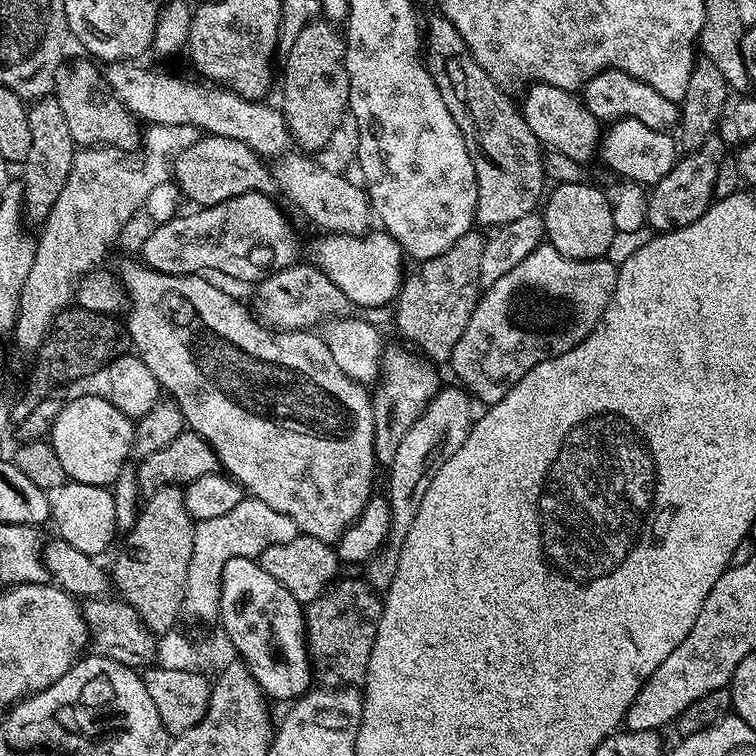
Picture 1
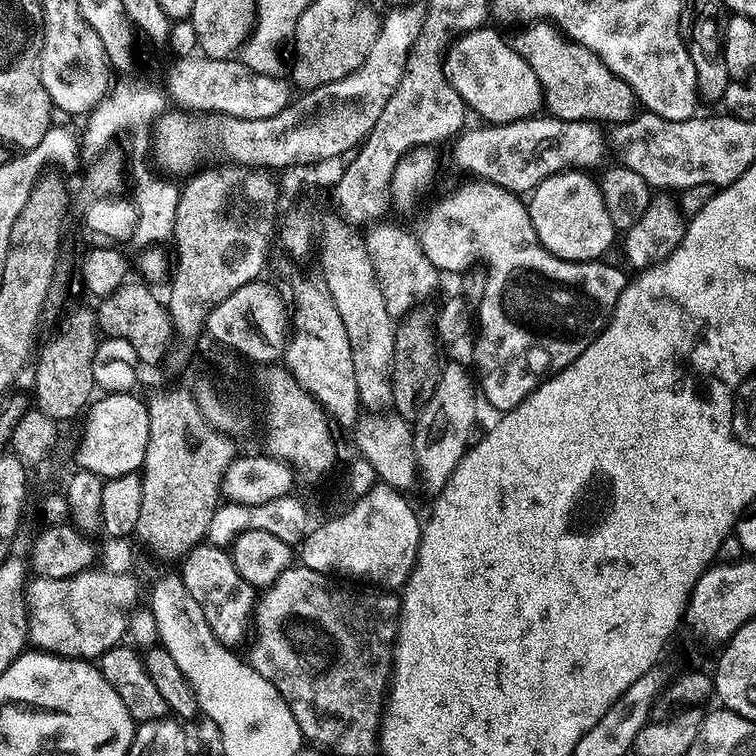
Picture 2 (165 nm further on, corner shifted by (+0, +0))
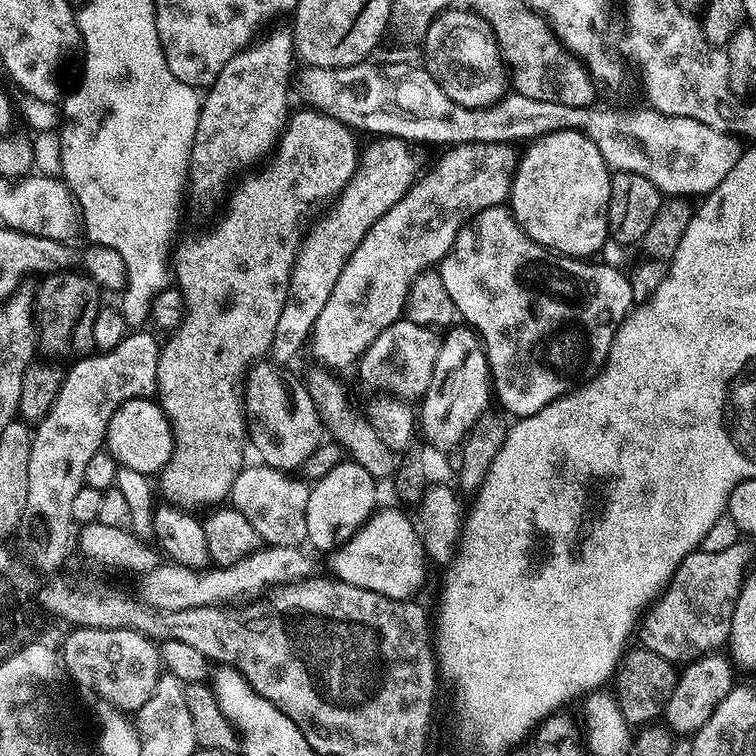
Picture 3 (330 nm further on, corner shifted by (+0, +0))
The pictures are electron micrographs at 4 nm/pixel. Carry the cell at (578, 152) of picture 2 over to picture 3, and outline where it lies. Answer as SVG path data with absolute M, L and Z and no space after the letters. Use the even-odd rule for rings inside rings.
M458 144L447 149L448 152L428 173L426 171L396 205L374 222L366 231L358 248L350 254L334 283L317 321L314 322L310 348L331 369L348 368L357 363L364 351L395 320L405 315L405 304L412 283L420 273L439 265L446 253L454 246L460 229L478 215L483 208L495 208L503 205L512 195L512 180L516 177L518 165L517 149L510 144Z

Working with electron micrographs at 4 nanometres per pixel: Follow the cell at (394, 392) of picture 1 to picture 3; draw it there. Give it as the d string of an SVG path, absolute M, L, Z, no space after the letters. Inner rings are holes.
M379 509L339 548L329 553L328 564L337 579L395 600L409 600L423 586L428 559L417 525L398 510Z

